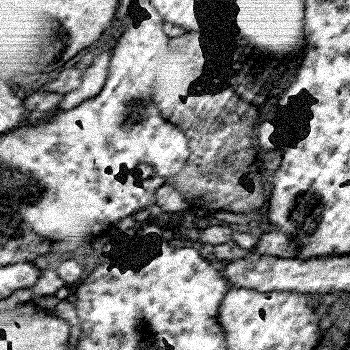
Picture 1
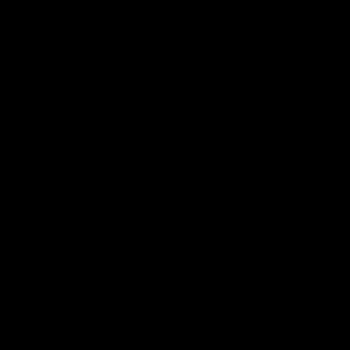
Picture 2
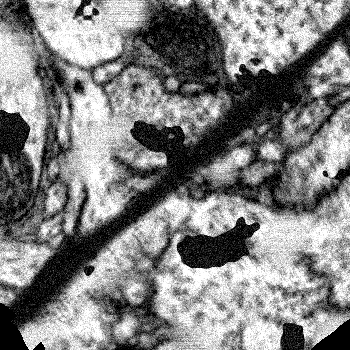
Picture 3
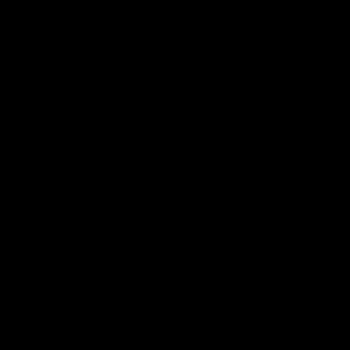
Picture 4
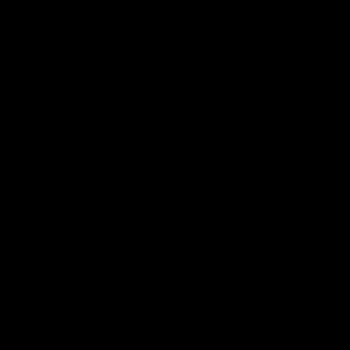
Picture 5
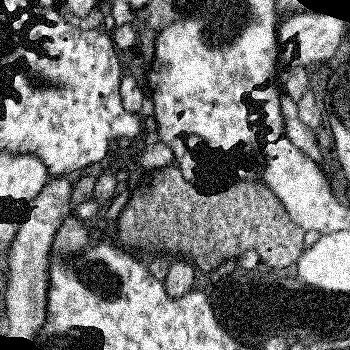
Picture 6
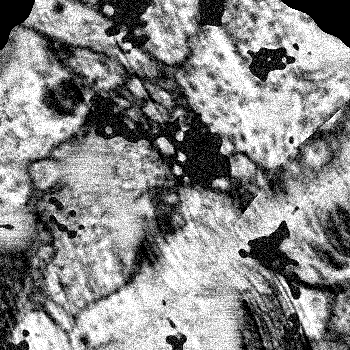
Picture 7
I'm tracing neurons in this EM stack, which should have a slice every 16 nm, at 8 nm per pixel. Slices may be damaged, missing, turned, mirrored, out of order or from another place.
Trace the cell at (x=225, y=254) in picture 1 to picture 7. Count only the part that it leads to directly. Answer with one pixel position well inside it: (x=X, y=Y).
(x=165, y=99)

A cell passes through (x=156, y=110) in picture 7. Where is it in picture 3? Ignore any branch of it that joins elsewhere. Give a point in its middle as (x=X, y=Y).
(x=239, y=156)

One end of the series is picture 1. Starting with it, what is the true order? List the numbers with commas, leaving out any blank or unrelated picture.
1, 6, 3, 7

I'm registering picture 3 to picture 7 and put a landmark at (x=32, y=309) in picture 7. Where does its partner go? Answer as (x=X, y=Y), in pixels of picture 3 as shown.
(x=124, y=46)

